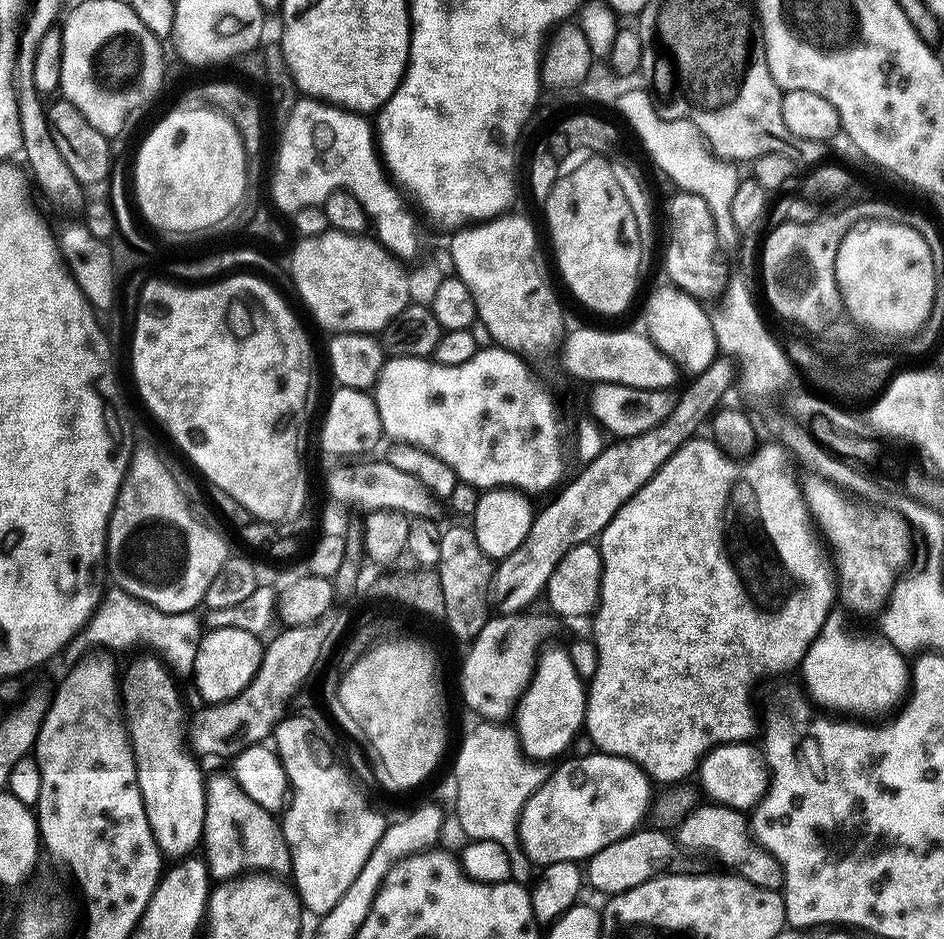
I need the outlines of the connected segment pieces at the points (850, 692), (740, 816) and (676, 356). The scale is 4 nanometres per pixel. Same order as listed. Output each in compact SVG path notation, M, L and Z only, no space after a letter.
M835 613L830 620L828 620L828 624L826 624L826 630L824 630L824 634L822 634L822 638L824 640L820 640L818 642L818 645L812 646L808 648L807 654L804 655L804 659L802 661L802 669L804 668L804 690L807 694L807 697L809 699L813 700L820 706L828 709L828 710L838 710L840 712L846 712L848 714L856 714L858 718L864 718L860 716L878 716L890 709L893 710L903 701L903 698L905 697L905 694L907 693L907 690L910 686L910 668L908 665L908 662L905 662L907 660L901 653L896 651L896 648L893 647L891 643L887 639L885 639L883 636L877 636L877 638L873 638L873 636L866 637L863 644L856 644L856 642L850 642L850 640L846 640L846 638L849 638L851 635L851 631L849 630L849 627L846 626L846 619L845 613Z
M705 803L701 808L693 807L679 821L679 824L681 823L679 843L683 847L685 844L688 848L697 848L700 852L709 852L710 855L717 856L728 867L725 869L744 876L750 882L754 882L754 886L779 889L784 882L784 871L775 856L756 840L749 817L743 811L725 804Z
M669 287L669 292L660 292L656 300L652 300L645 310L644 316L648 319L646 335L652 345L659 352L664 352L676 365L681 373L693 372L699 374L710 367L717 359L716 329L704 313L705 305L688 292L681 292L679 288Z

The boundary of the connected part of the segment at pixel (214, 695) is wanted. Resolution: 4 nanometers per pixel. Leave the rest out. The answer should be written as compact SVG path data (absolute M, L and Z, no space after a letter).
M214 628L203 633L196 661L192 667L196 688L200 691L202 701L220 704L234 698L255 678L260 660L264 656L261 637L246 630L233 628Z

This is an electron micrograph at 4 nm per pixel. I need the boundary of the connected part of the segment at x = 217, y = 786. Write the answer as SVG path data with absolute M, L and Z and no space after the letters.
M220 772L217 776L208 776L204 794L204 835L202 837L203 859L208 865L208 874L213 881L224 882L237 877L247 870L271 870L276 874L284 874L292 867L292 851L284 837L281 821L271 812L267 812L236 781L235 775Z

